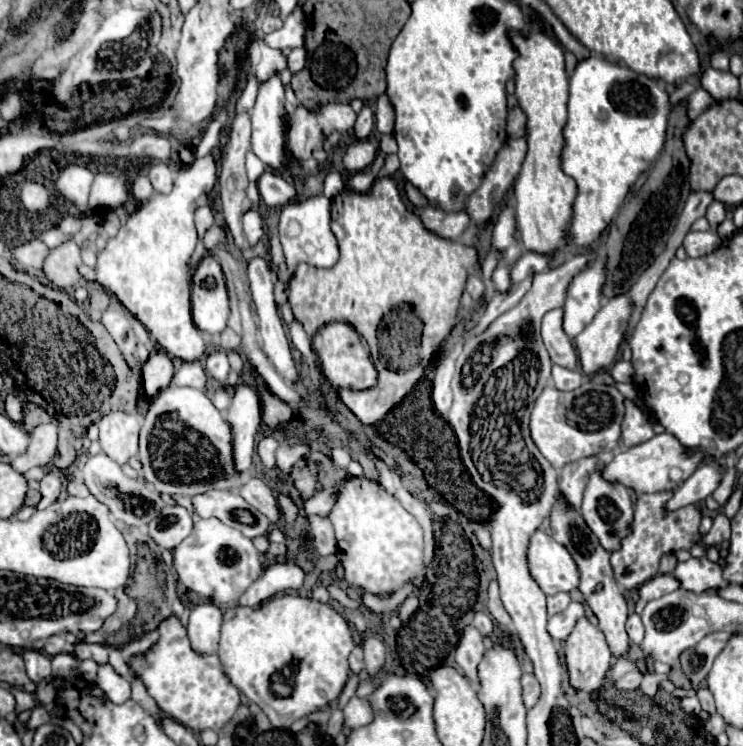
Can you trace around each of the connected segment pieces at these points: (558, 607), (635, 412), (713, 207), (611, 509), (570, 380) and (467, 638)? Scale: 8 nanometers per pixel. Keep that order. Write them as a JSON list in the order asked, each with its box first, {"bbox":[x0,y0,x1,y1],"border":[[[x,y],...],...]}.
[{"bbox":[547,593,571,615],"border":[[[555,593],[555,595],[549,595],[549,597],[547,597],[547,613],[549,613],[549,615],[561,613],[563,609],[567,609],[569,603],[571,603],[569,593]]]},{"bbox":[621,399,655,447],"border":[[[629,399],[625,401],[625,407],[627,407],[627,411],[625,411],[623,433],[621,433],[623,445],[631,447],[631,445],[639,445],[643,441],[649,441],[655,435],[655,431],[651,427],[649,419],[645,417],[645,413],[639,407],[631,405]]]},{"bbox":[707,201,725,231],"border":[[[713,201],[713,203],[709,205],[709,209],[707,209],[707,219],[709,219],[711,231],[715,231],[715,229],[717,229],[717,225],[725,219],[725,207],[723,207],[723,203]]]},{"bbox":[581,469,633,553],"border":[[[599,469],[589,477],[589,483],[585,487],[581,515],[587,523],[587,527],[595,533],[601,547],[609,553],[619,551],[621,541],[631,533],[631,521],[633,521],[633,501],[629,497],[629,491],[623,485],[611,485],[609,481],[603,481],[599,477]]]},{"bbox":[553,365,583,391],"border":[[[553,365],[553,381],[559,391],[577,389],[581,385],[581,379],[583,375],[579,373],[579,369],[565,369],[559,365]]]},{"bbox":[455,627,485,683],"border":[[[467,627],[467,629],[463,629],[461,641],[459,641],[457,651],[455,651],[455,661],[457,661],[457,665],[463,669],[465,677],[471,679],[473,683],[479,683],[479,677],[477,677],[477,665],[481,663],[483,655],[485,655],[483,635],[481,635],[475,627]]]}]

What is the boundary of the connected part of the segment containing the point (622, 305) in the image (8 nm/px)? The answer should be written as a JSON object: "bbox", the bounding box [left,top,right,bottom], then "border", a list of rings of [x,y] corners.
{"bbox":[575,297,631,377],"border":[[[613,297],[611,301],[605,301],[605,305],[599,309],[599,313],[593,317],[591,325],[587,325],[587,329],[583,329],[583,333],[579,333],[579,337],[575,339],[575,347],[579,353],[579,365],[583,375],[593,377],[599,371],[611,369],[611,365],[615,363],[615,357],[619,353],[619,345],[623,341],[623,333],[627,329],[627,321],[631,315],[631,301],[629,297]]]}

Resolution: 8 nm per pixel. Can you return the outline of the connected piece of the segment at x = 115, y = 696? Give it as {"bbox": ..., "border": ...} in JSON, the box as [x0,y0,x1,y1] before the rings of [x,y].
{"bbox":[97,665,131,705],"border":[[[101,665],[99,667],[97,683],[105,691],[107,699],[111,703],[115,703],[115,705],[121,705],[127,699],[131,699],[131,685],[129,685],[129,681],[123,679],[121,675],[117,675],[111,665]]]}

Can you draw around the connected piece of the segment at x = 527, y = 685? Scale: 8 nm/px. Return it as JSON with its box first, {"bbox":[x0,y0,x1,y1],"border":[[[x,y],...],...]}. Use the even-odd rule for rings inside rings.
{"bbox":[521,673,539,709],"border":[[[523,673],[521,675],[521,689],[523,689],[523,705],[527,707],[527,709],[531,709],[535,703],[537,703],[537,699],[539,699],[539,683],[535,681],[535,677],[531,677],[529,673]]]}

